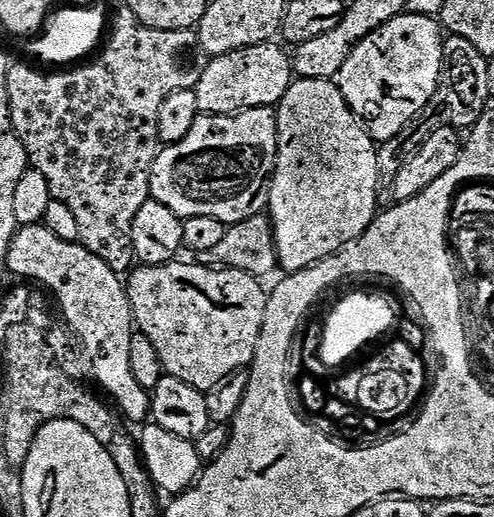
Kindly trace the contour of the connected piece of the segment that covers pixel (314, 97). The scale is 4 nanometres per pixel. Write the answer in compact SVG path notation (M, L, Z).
M296 78L283 99L278 103L277 114L279 117L279 155L275 158L275 173L269 180L266 210L269 212L271 228L275 234L275 254L278 266L280 268L284 267L284 272L290 273L304 271L306 267L312 267L315 263L320 263L322 259L327 259L335 252L342 251L347 244L355 242L367 231L367 227L375 220L377 214L375 202L379 199L381 187L379 166L377 165L379 152L375 140L372 139L371 134L363 126L361 120L351 111L351 106L347 104L345 97L339 92L338 86L332 80Z

